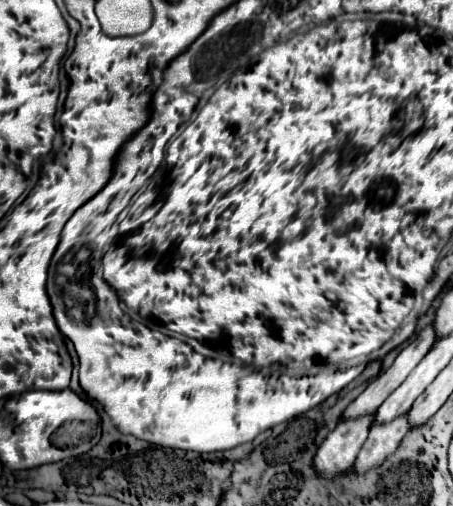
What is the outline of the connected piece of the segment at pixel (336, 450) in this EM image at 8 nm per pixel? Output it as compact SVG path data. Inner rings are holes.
M375 411L363 419L353 419L351 423L339 423L321 443L315 455L315 469L321 477L335 477L337 473L353 467L361 445L375 421Z

